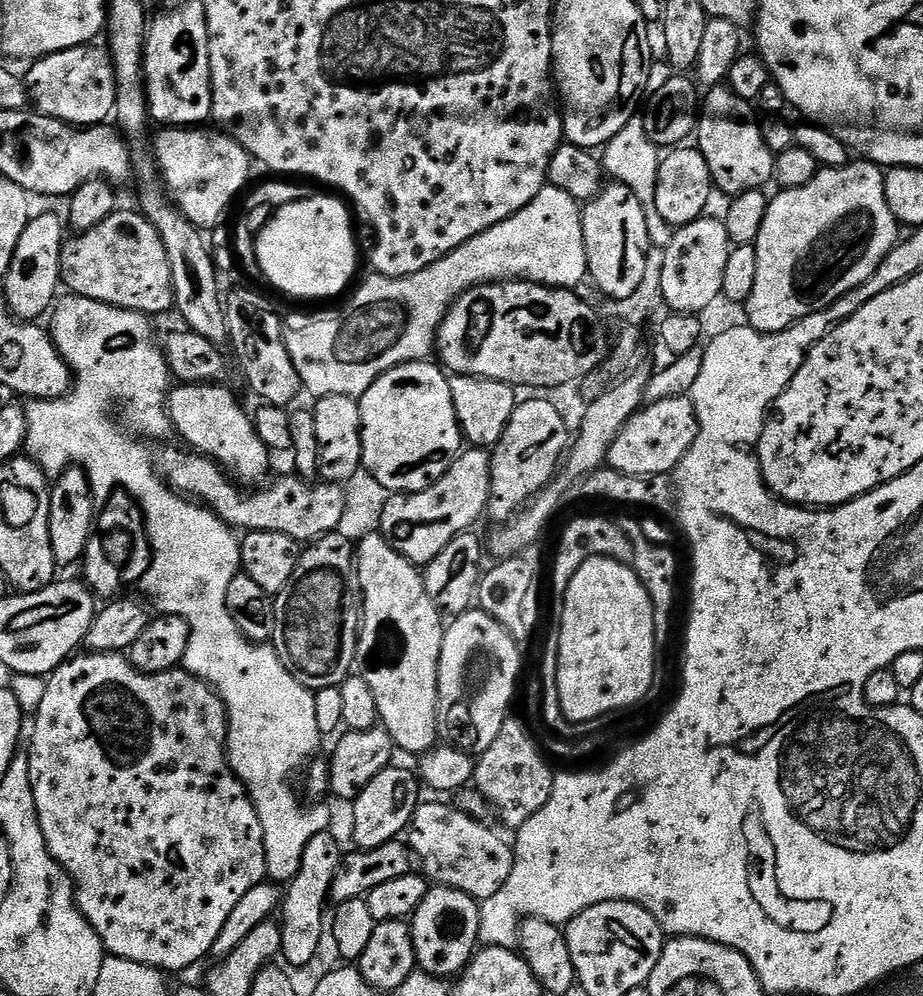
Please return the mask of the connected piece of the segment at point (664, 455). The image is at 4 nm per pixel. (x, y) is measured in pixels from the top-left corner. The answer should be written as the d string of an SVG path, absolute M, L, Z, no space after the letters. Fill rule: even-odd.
M691 395L666 398L641 407L622 426L608 451L607 467L631 476L663 476L675 473L682 458L694 446L700 423Z

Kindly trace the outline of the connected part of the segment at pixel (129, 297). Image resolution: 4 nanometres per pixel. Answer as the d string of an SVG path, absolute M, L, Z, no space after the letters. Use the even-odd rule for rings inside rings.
M136 210L111 212L89 232L73 235L60 252L60 278L63 287L73 296L143 312L149 318L156 318L159 312L171 313L174 308L166 246L162 246L158 230Z

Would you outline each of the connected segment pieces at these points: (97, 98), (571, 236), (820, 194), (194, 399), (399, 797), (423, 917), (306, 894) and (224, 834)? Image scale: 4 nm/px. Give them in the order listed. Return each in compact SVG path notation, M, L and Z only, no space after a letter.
M85 46L83 48L71 48L55 52L49 56L43 56L35 61L26 75L26 87L31 107L41 116L49 116L60 120L63 124L71 124L78 128L90 128L100 126L104 120L113 115L116 110L116 71L112 68L112 57L107 47Z
M545 186L525 208L518 210L518 214L470 238L438 262L426 266L426 270L418 270L418 274L402 278L369 275L369 280L356 293L353 291L347 297L349 300L345 302L344 308L337 312L320 312L317 316L298 317L293 324L289 323L285 327L284 341L294 362L294 370L298 370L300 375L303 391L313 392L316 398L330 394L359 398L366 390L370 390L370 386L383 372L389 372L391 368L408 364L412 360L428 360L433 355L440 323L444 321L450 305L463 292L480 284L528 280L532 284L546 284L549 288L575 289L588 275L581 215L581 205L570 198L566 190Z
M863 158L857 159L857 161L857 164L856 161L849 162L842 168L820 168L816 176L810 178L810 182L806 182L806 186L777 191L777 196L773 195L769 199L766 218L762 222L762 230L758 230L758 238L754 245L758 254L758 271L754 277L754 290L750 290L750 298L746 302L746 309L748 308L747 327L753 328L756 332L781 332L818 310L826 310L826 306L838 302L838 298L842 298L842 294L850 294L850 290L862 286L862 282L866 282L866 278L870 278L870 274L874 274L874 270L878 270L878 266L882 266L886 254L890 254L890 250L898 242L898 235L896 236L898 221L894 218L894 214L886 202L886 186L881 165L871 163Z
M180 384L173 387L168 393L168 416L172 419L175 435L180 435L185 445L209 460L215 460L235 483L241 486L263 485L269 479L269 450L262 438L258 438L253 417L244 413L235 394L224 387L220 384Z
M389 766L358 794L358 798L351 805L352 808L352 840L357 849L369 850L378 848L397 839L411 825L412 816L422 803L420 797L421 781L417 773L408 768Z
M429 887L426 898L422 898L418 910L410 917L410 923L419 971L449 978L463 973L472 963L480 944L480 904L473 896L453 888Z
M331 831L314 834L314 838L306 842L306 850L302 854L302 866L296 877L288 881L282 896L282 911L278 916L282 934L280 956L289 969L306 967L319 954L320 943L326 940L324 907L330 904L332 883L342 863L340 844L332 835Z
M88 652L80 655L73 655L47 677L46 695L42 706L34 713L36 725L32 728L32 741L26 744L38 822L50 854L72 879L76 904L104 943L105 953L130 958L130 962L142 962L168 974L180 972L211 953L218 934L222 934L222 926L226 926L226 918L234 914L234 906L238 906L254 886L265 883L268 874L264 831L256 803L228 763L228 711L211 684L183 670L146 674L137 670L124 654Z

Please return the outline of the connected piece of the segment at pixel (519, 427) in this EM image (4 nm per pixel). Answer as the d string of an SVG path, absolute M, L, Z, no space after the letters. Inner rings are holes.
M540 398L540 400L521 399L506 426L506 434L502 434L502 438L490 452L492 485L490 486L487 515L500 520L496 522L507 522L517 515L543 488L549 487L553 483L552 475L556 472L556 463L559 460L561 463L569 444L570 430L566 426L566 422L562 422L562 414L558 414L558 410L554 410L554 406L550 406L547 398Z

